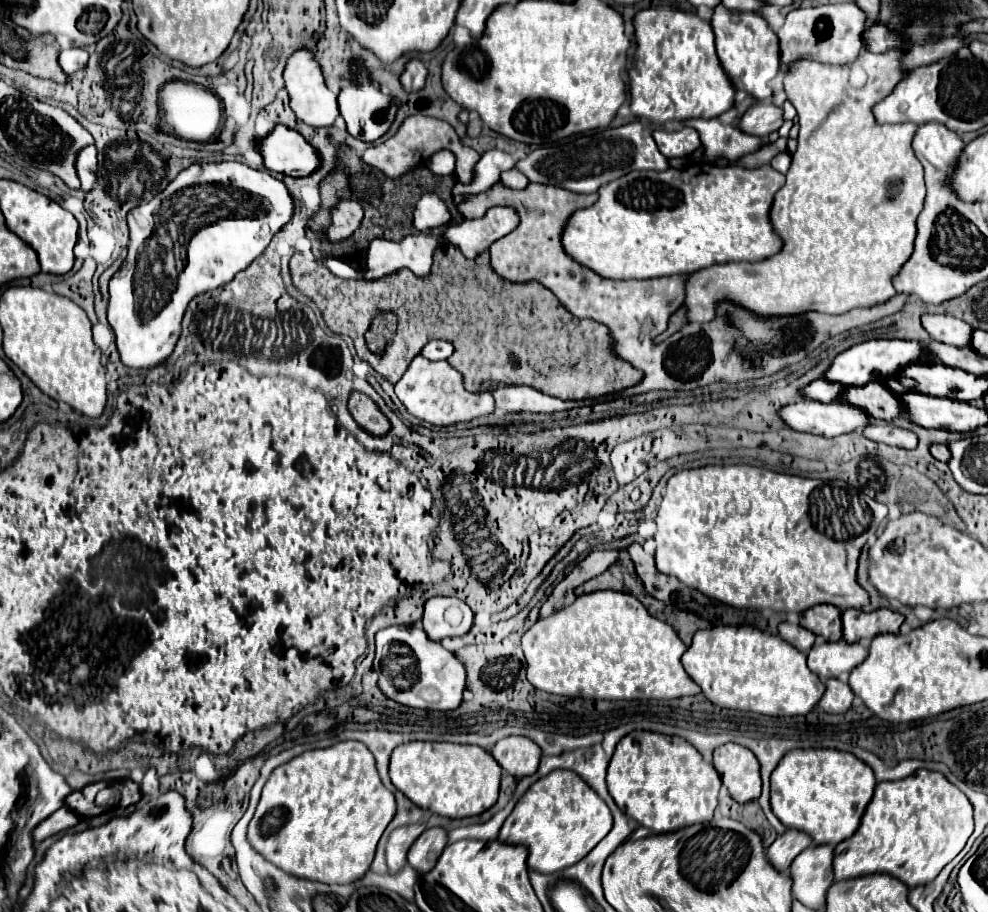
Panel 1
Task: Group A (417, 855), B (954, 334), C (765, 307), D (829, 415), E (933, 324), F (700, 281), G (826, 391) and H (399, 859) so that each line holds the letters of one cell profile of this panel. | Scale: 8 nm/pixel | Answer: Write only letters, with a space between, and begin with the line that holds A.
A
B E
C F
D
G
H

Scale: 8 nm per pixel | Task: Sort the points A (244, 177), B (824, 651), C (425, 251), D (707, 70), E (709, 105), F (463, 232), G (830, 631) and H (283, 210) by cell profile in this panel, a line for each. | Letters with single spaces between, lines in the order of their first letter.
A H
B
C
D E
F
G

